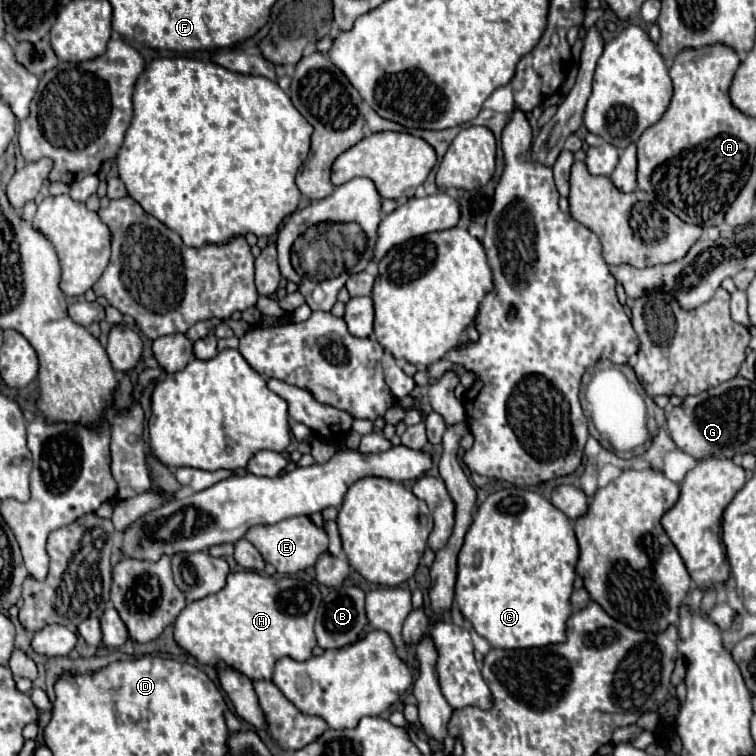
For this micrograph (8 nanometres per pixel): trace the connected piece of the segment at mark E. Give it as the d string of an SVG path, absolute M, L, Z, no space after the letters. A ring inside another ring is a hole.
M301 517L301 521L283 521L283 527L251 527L245 539L253 543L253 547L263 555L263 559L283 575L291 575L307 567L313 567L319 555L323 555L329 545L325 529L313 525L309 517Z

